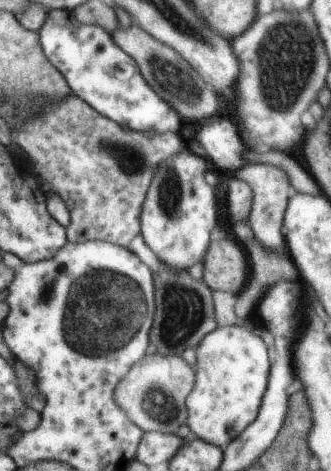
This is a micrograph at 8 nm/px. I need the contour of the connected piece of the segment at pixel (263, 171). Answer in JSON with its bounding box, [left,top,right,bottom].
[238,164,295,254]

